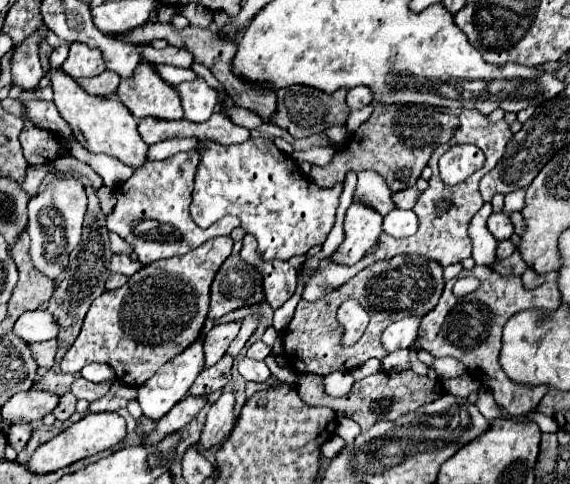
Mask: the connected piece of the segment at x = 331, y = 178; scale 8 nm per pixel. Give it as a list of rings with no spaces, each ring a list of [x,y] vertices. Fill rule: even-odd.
[[[393,106],[375,108],[369,120],[363,122],[351,136],[347,154],[341,152],[339,148],[327,166],[313,166],[309,178],[319,186],[329,188],[335,182],[343,182],[349,170],[355,172],[373,170],[385,178],[385,182],[389,184],[389,188],[393,188],[393,192],[411,188],[419,180],[421,170],[427,166],[433,148],[449,142],[457,128],[459,128],[459,116],[449,112],[433,114],[433,108],[423,106],[405,106],[403,110],[401,108],[393,110]]]

